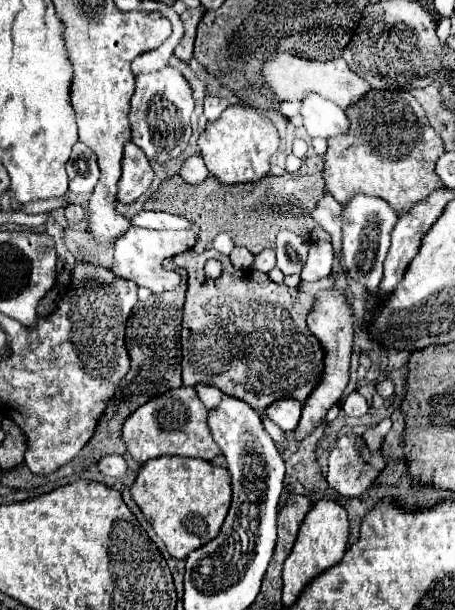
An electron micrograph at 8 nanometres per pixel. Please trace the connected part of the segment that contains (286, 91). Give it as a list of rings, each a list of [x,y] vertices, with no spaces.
[[[276,50],[266,60],[266,64],[262,66],[262,82],[274,94],[274,98],[282,102],[300,100],[304,92],[316,92],[322,98],[336,102],[340,108],[348,108],[370,90],[370,86],[362,78],[354,76],[350,68],[346,68],[346,62],[342,58],[328,60],[328,62],[312,62],[312,60],[302,60],[284,50]]]

